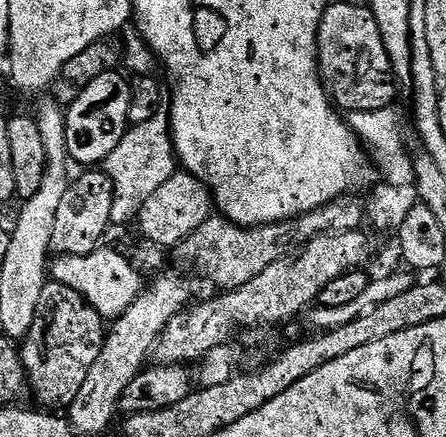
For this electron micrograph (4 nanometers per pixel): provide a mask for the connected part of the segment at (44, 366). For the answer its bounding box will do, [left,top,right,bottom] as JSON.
[20,283,103,409]

